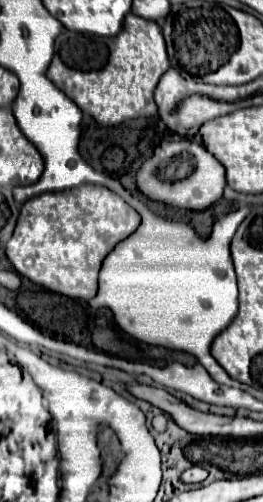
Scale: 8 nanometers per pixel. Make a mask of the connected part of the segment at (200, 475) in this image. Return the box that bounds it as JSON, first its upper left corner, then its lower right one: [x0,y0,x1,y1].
[180,466,208,484]

